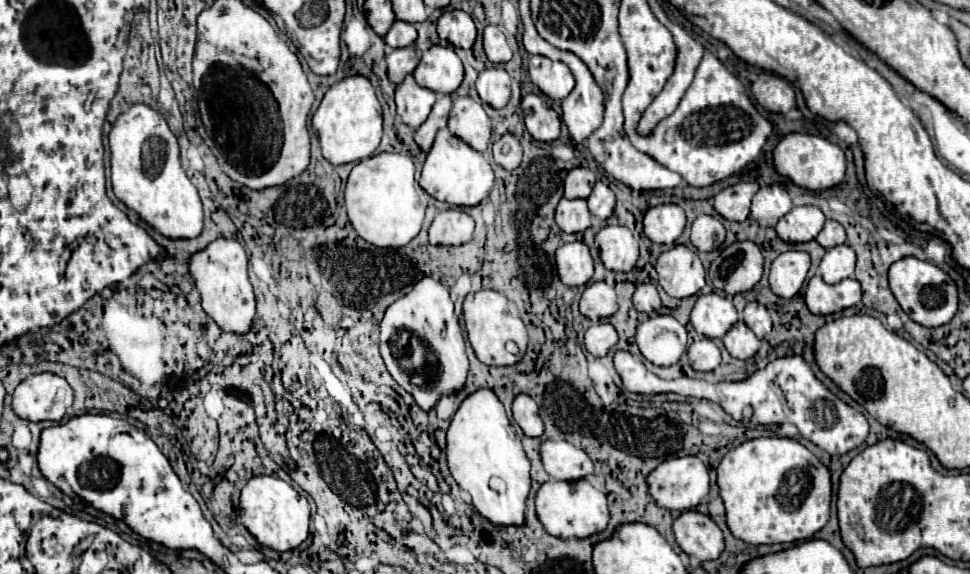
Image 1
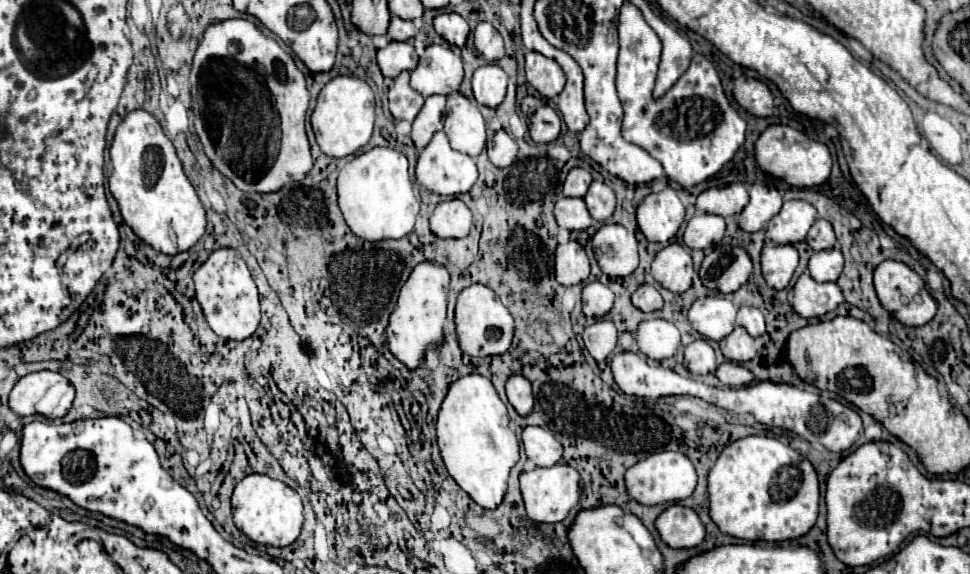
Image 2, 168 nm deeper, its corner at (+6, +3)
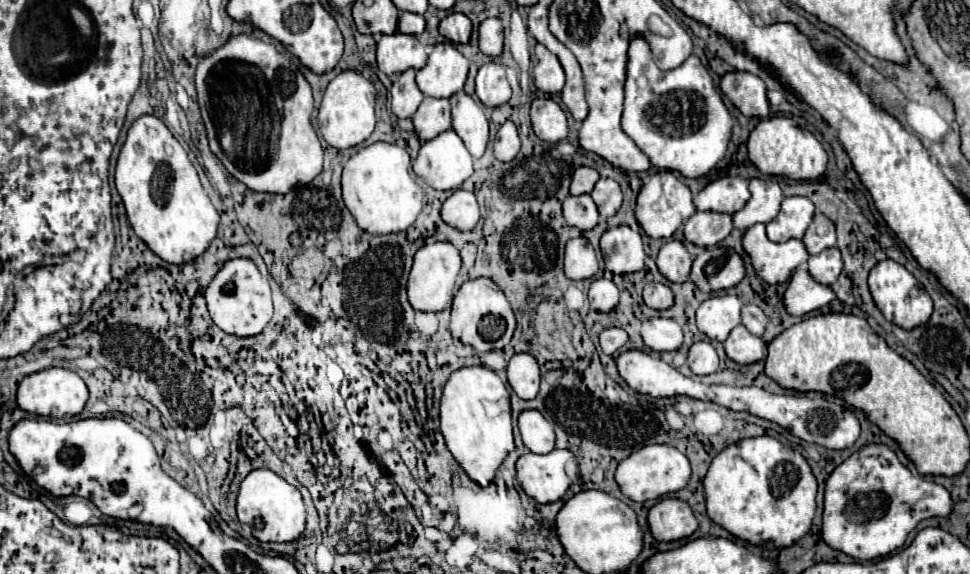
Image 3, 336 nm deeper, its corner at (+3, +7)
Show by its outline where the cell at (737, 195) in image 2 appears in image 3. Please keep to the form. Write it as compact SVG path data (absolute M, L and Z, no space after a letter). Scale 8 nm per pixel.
M722 177L708 183L696 197L694 205L698 211L720 211L734 215L750 199L748 179L742 177Z

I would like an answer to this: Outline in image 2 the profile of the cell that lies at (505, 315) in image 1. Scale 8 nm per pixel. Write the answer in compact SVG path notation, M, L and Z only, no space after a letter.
M471 285L459 293L455 307L455 325L459 345L471 357L489 357L507 353L513 341L513 317L507 307L485 285Z

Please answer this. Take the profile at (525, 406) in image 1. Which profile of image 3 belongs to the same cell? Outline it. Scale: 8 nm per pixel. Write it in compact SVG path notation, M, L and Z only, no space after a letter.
M516 353L508 361L508 383L520 399L534 399L540 387L540 367L530 353Z

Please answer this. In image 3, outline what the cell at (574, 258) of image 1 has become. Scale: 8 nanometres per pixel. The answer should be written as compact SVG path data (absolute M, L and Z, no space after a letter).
M576 237L566 243L564 271L568 279L588 279L598 271L598 261L592 243L586 237Z

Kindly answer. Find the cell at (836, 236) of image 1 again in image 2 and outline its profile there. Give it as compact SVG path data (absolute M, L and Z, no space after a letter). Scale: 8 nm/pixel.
M817 219L807 235L807 243L815 249L815 251L821 251L821 249L831 249L837 245L837 239L835 239L835 231L831 227L831 223L827 219Z

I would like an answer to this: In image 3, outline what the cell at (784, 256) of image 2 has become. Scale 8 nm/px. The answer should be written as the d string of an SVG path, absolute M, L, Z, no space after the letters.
M762 223L744 231L742 247L750 255L756 275L770 285L788 281L792 271L808 259L808 251L802 241L792 239L786 243L772 243L766 237Z

